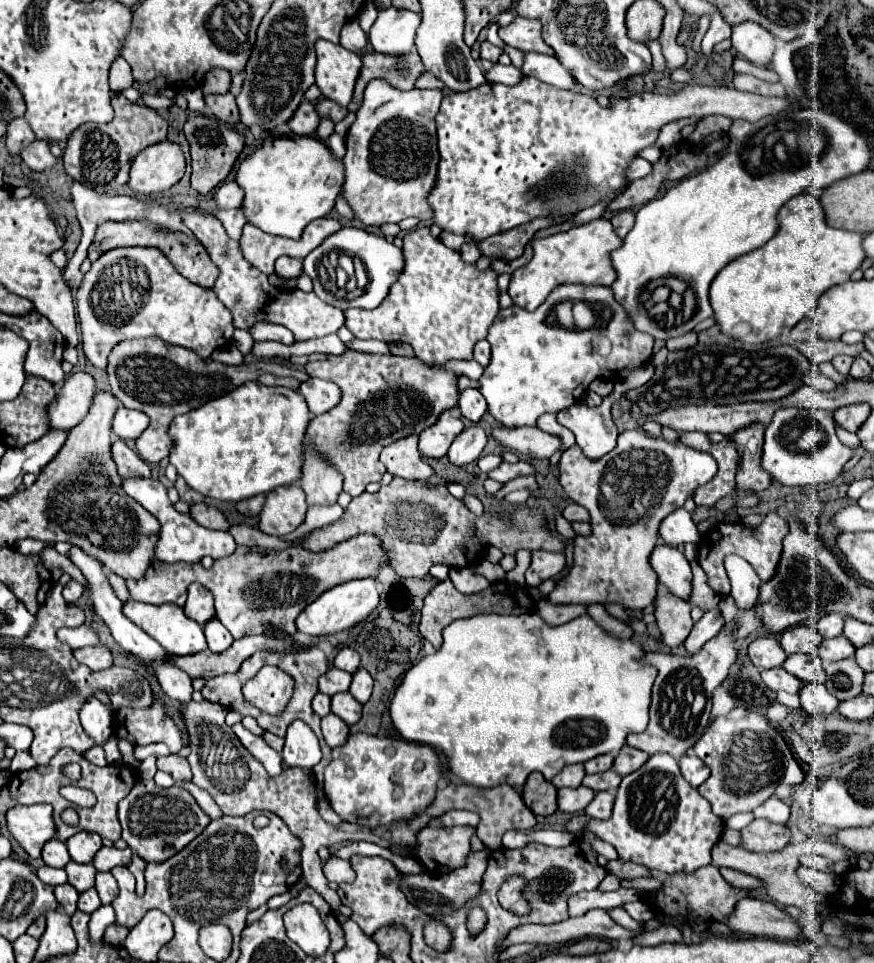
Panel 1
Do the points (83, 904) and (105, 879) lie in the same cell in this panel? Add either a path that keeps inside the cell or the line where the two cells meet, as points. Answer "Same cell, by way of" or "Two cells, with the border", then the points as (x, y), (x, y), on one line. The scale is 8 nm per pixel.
Two cells, with the border (95, 888), (103, 904)

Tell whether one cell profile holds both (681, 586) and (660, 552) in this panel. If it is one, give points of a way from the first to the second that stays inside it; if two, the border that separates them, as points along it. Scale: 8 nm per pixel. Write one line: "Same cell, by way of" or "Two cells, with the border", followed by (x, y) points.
Same cell, by way of (680, 567)

